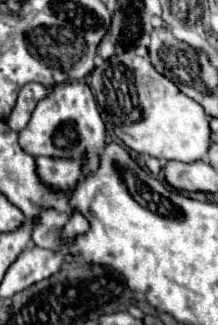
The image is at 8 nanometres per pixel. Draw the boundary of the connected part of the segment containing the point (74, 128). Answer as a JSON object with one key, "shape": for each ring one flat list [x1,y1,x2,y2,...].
{"shape":[[71,81,49,87,49,95,37,103,29,125,19,133,19,145,33,157,43,155,53,159,83,159,83,179,95,173,99,169,101,149,105,147,105,125,89,85,83,81]]}

